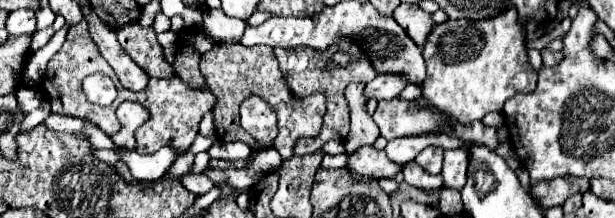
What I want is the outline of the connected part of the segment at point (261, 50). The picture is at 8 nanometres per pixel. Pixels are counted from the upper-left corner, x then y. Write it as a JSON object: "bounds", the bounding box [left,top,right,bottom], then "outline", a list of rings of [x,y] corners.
{"bounds":[200,45,324,159],"outline":[[[214,45],[210,51],[204,53],[204,61],[200,63],[200,71],[204,73],[208,89],[218,97],[216,109],[212,111],[218,141],[222,141],[222,143],[246,141],[252,147],[256,147],[256,143],[250,139],[250,135],[242,129],[240,113],[238,113],[240,103],[252,95],[258,95],[276,111],[278,137],[274,139],[272,147],[282,155],[282,159],[292,157],[296,137],[316,137],[316,133],[320,133],[322,115],[324,115],[324,97],[318,93],[310,95],[306,99],[294,97],[286,85],[282,71],[276,65],[276,57],[272,53],[272,47],[266,47],[266,45],[254,45],[254,47]]]}

